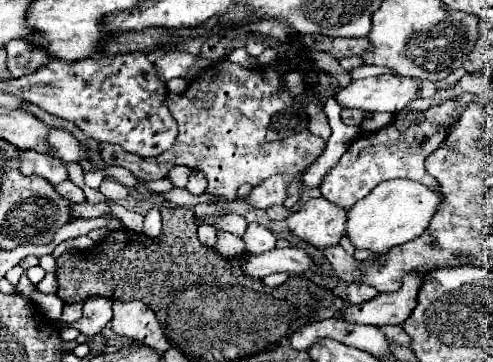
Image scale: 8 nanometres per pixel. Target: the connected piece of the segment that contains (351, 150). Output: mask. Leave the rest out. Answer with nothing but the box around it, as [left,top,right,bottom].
[320,99,456,209]

